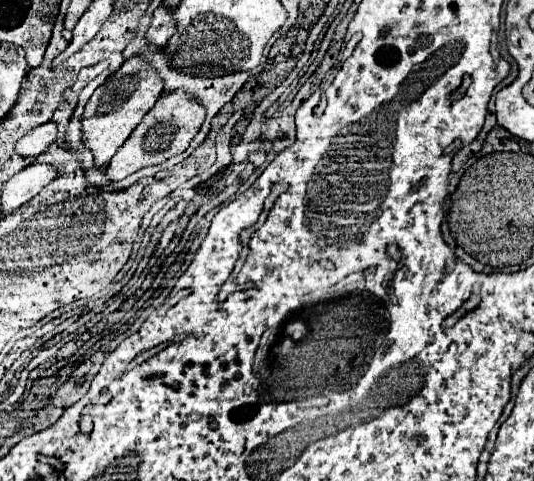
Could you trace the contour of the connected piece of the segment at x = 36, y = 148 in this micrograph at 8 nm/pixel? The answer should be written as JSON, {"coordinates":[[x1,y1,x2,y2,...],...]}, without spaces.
{"coordinates":[[51,121,51,123,45,123,45,125,39,125,35,127,29,135,21,137,17,141,17,153,21,153,23,157,37,157,41,153,47,151,47,147,57,139,57,125]]}

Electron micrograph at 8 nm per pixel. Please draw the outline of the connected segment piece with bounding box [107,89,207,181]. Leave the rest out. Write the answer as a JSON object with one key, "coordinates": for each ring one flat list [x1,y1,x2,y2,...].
{"coordinates":[[175,89,171,93,165,93,155,103,155,107,147,113,147,117,143,117,141,125,135,127,131,137,113,155,113,159,107,167,109,179,119,181,119,179,135,173,137,169,159,165,165,159,183,153,189,147,189,143,193,141,193,137,199,133,199,129,205,121,205,115,207,115,205,107,191,93,187,93,183,89]]}

